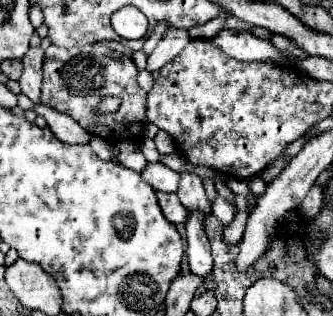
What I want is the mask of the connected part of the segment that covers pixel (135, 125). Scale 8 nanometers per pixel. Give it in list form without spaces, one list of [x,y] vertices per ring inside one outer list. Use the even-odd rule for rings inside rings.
[[[87,43],[85,47],[63,49],[49,45],[43,59],[43,87],[41,103],[49,105],[61,113],[71,115],[85,131],[91,135],[121,141],[121,139],[141,139],[145,119],[145,99],[147,91],[137,85],[137,65],[131,57],[117,55],[103,43]],[[103,97],[119,97],[121,107],[115,113],[97,111]]]

